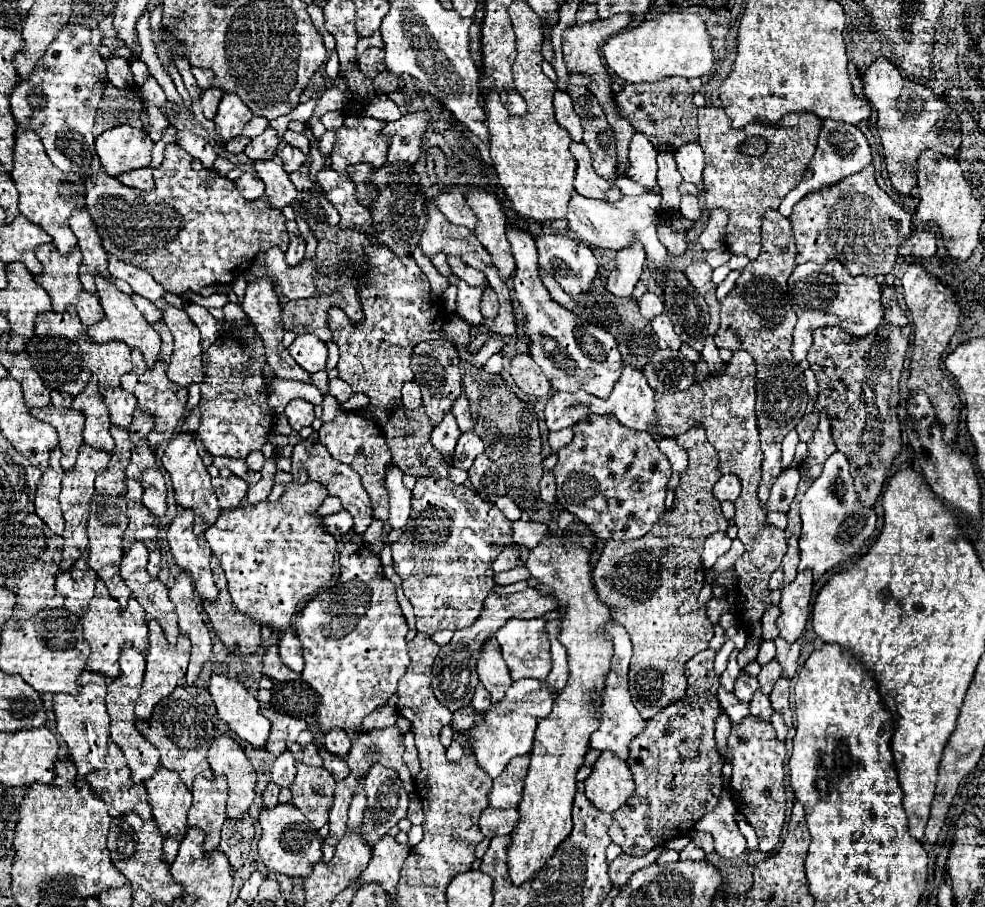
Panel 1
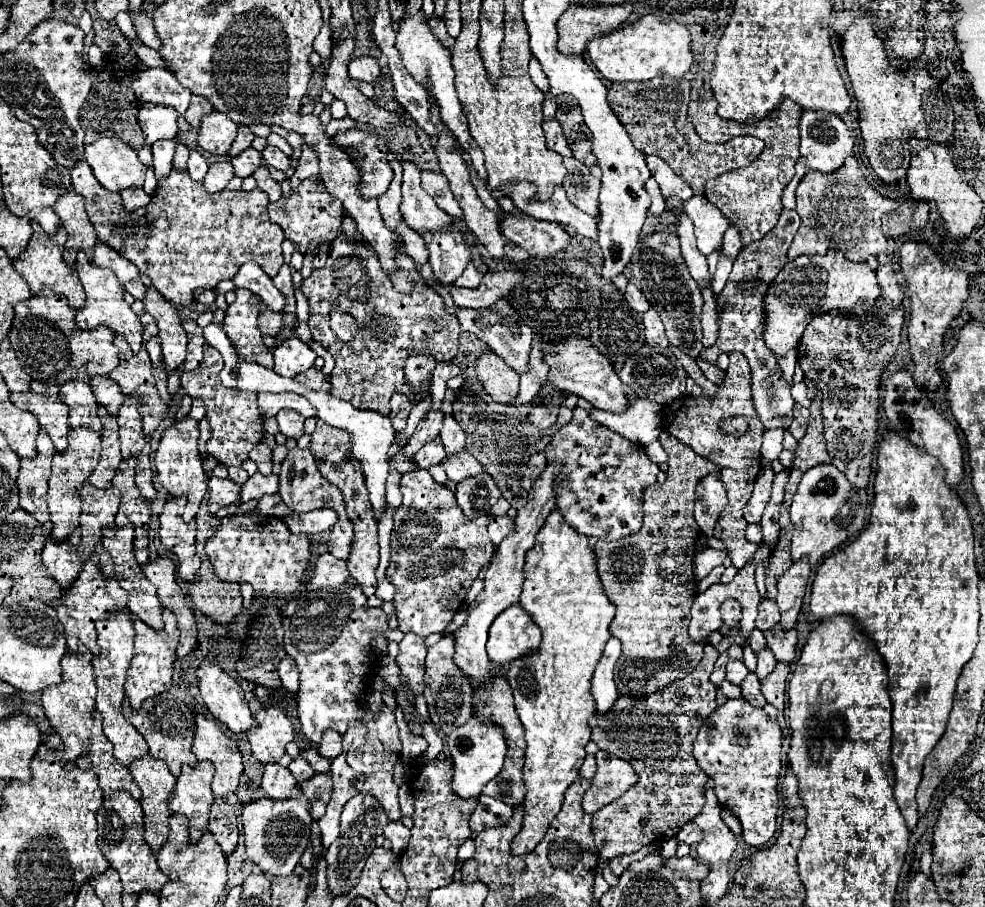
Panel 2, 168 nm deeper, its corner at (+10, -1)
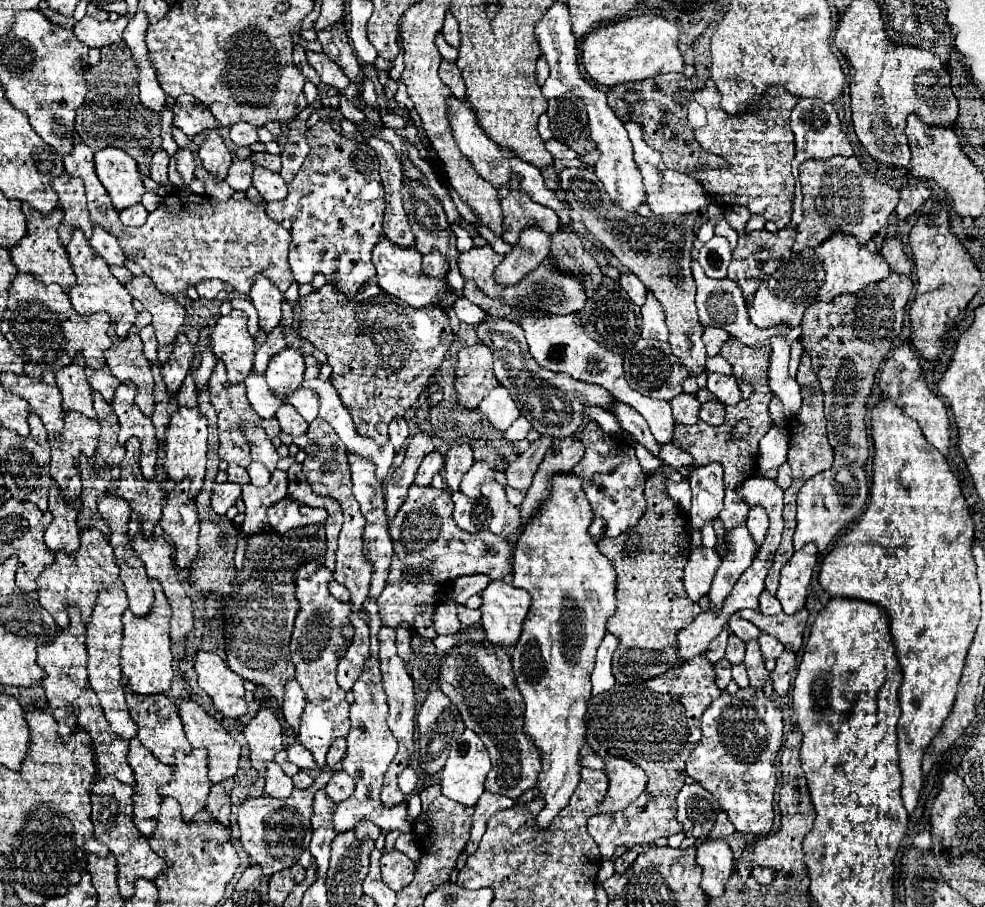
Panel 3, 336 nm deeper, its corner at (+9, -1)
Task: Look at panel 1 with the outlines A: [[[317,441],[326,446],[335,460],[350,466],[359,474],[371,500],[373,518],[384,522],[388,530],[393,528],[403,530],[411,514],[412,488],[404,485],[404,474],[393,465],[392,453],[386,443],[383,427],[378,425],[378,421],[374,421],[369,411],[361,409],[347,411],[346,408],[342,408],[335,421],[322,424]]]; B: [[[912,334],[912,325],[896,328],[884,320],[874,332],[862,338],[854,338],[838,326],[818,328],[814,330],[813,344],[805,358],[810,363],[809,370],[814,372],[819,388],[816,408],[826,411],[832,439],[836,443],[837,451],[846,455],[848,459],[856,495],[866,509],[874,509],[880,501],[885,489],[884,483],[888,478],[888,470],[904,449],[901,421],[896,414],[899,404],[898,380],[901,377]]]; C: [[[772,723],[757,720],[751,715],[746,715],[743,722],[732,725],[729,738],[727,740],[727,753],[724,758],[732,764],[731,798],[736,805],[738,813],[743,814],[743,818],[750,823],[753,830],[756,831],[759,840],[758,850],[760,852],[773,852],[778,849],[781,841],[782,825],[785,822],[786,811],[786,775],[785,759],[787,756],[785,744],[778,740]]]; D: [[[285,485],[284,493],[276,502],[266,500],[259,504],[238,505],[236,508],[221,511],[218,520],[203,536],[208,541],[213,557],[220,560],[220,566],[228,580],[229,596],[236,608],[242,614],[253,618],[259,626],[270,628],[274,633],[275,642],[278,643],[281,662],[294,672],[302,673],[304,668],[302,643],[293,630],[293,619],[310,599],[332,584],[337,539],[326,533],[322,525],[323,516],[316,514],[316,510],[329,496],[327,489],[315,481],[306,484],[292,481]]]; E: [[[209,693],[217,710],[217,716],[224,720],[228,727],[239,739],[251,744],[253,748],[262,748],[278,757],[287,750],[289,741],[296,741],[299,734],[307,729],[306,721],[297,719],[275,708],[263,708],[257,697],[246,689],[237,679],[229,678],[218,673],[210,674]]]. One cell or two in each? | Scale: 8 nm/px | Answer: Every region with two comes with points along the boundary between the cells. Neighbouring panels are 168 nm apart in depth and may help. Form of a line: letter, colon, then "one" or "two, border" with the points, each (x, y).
A: two, border (392, 465), (385, 470), (384, 483), (388, 491), (388, 516), (385, 522)
B: one
C: one
D: one
E: two, border (260, 706), (258, 710), (270, 723), (270, 731), (265, 741), (265, 747)

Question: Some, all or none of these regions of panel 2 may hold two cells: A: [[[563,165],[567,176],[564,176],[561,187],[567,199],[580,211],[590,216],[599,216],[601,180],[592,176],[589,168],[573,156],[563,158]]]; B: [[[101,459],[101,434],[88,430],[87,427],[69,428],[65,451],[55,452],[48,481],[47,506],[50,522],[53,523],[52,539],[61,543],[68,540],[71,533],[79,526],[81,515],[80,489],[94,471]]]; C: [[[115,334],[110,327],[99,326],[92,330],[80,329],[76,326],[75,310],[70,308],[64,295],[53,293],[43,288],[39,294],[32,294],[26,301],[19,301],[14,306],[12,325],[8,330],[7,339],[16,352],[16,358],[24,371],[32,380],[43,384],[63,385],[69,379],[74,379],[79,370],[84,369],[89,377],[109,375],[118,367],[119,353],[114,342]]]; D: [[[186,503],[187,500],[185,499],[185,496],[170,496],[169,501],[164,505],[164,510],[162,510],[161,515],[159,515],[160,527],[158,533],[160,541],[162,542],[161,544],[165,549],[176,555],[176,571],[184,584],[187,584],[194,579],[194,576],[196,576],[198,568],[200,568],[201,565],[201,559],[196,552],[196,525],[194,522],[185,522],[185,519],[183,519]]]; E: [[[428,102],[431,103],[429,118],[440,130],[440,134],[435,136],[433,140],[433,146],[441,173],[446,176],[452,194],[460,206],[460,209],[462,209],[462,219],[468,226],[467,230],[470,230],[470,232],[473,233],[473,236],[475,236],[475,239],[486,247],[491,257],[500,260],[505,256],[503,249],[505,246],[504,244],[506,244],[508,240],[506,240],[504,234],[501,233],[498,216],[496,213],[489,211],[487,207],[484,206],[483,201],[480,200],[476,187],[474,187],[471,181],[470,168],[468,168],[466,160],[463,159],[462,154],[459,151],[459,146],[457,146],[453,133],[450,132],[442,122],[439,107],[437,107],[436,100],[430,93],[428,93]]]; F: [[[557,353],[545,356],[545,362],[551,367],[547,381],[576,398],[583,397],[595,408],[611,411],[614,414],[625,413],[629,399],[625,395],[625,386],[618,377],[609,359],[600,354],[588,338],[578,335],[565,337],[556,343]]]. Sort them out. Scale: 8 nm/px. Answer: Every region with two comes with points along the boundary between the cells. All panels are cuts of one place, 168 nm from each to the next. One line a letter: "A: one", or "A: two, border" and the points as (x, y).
A: one
B: one
C: one
D: one
E: one
F: one

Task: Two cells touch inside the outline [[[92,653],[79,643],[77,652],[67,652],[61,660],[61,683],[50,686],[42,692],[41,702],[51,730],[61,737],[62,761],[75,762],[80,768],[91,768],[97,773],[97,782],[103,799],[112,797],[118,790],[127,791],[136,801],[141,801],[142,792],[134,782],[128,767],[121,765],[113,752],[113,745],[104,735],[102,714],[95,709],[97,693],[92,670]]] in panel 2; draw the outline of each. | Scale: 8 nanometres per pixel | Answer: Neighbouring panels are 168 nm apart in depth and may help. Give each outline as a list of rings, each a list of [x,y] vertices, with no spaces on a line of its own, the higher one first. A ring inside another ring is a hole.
[[[79,643],[77,652],[67,652],[61,660],[61,683],[50,686],[42,692],[41,702],[51,730],[61,737],[62,761],[76,762],[79,755],[88,749],[90,727],[92,725],[92,710],[95,709],[97,693],[95,677],[92,670],[92,653]]]
[[[96,709],[92,710],[92,725],[88,749],[79,755],[75,764],[80,768],[91,768],[97,773],[97,782],[102,790],[103,799],[112,797],[118,790],[127,791],[136,801],[141,801],[142,792],[134,782],[128,767],[121,765],[113,752],[113,745],[104,735],[102,714]]]

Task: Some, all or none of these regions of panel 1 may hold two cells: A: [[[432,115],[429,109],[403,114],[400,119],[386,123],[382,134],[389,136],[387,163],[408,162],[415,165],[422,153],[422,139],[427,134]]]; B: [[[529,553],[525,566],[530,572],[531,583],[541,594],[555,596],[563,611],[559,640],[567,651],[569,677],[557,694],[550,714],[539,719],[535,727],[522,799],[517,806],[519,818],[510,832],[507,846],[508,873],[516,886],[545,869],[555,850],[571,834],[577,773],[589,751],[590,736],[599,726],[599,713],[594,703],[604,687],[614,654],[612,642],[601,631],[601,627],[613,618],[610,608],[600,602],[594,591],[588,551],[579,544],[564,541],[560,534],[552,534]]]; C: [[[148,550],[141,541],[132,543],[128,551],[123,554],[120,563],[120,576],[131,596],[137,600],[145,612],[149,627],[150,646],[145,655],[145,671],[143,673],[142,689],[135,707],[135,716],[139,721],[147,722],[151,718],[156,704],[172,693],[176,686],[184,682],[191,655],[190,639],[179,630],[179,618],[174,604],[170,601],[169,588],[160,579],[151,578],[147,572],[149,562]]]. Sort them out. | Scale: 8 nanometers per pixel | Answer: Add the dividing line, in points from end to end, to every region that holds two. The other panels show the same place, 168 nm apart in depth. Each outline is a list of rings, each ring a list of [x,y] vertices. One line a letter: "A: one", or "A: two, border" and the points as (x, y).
A: one
B: one
C: two, border (147, 621), (154, 619), (160, 626), (165, 638), (171, 644), (181, 634)

